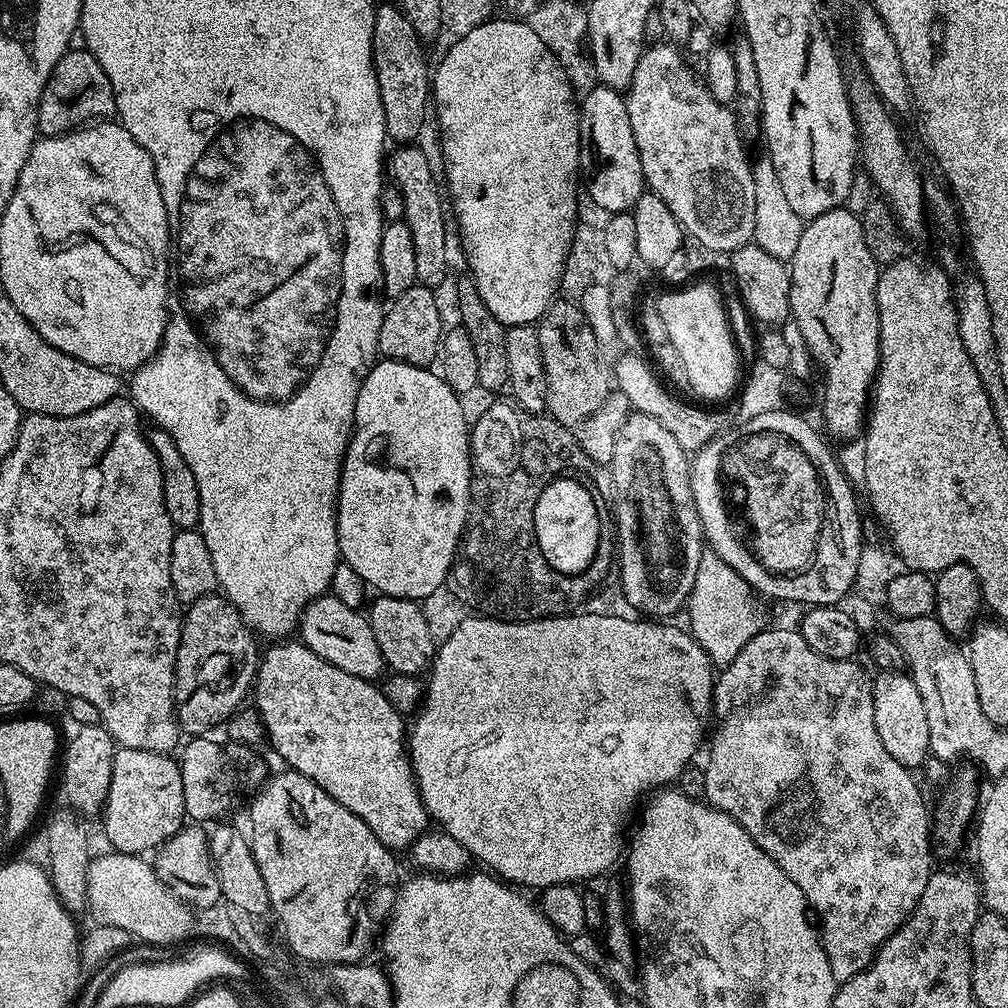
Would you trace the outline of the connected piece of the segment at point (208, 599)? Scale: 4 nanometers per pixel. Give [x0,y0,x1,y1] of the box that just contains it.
[176,594,261,734]

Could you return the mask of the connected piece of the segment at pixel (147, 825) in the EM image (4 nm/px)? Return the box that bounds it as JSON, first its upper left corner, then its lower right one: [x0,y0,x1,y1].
[102,747,186,854]

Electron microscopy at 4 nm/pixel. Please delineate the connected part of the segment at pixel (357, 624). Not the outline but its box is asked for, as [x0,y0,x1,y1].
[298,594,386,681]

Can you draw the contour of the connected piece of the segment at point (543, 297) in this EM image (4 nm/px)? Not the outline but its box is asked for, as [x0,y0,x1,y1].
[430,19,582,326]

